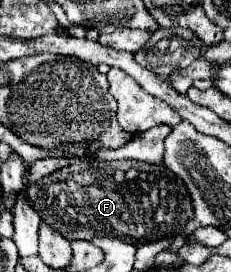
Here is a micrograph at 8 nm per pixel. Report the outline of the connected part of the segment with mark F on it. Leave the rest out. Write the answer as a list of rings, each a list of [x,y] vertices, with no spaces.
[[[81,161],[71,163],[67,167],[61,167],[49,175],[45,175],[41,181],[35,181],[33,185],[25,185],[17,197],[23,197],[29,201],[29,205],[39,213],[41,221],[45,221],[53,231],[61,233],[69,241],[93,241],[93,237],[115,237],[121,241],[127,241],[135,247],[141,247],[149,241],[159,241],[165,235],[171,237],[181,227],[193,219],[193,201],[191,195],[175,173],[171,173],[163,165],[153,165],[145,161]]]

